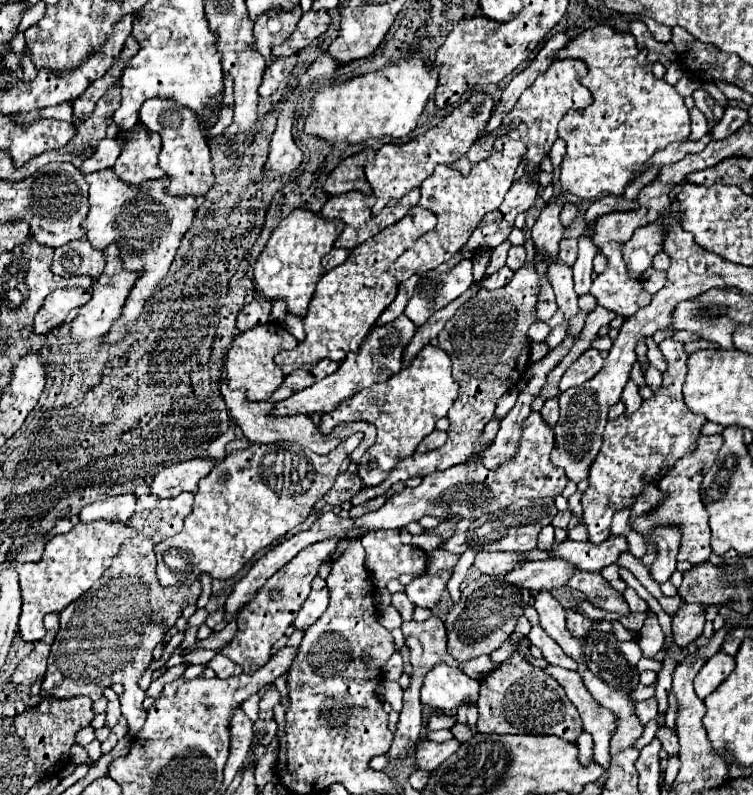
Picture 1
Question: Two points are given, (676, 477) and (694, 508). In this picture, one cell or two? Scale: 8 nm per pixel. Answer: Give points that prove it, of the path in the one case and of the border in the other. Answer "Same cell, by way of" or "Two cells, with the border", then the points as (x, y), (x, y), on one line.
Same cell, by way of (691, 510)

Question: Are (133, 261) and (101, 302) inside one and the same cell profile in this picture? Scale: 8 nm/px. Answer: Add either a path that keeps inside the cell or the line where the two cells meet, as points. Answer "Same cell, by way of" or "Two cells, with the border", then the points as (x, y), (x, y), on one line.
Two cells, with the border (122, 308), (134, 283), (136, 283), (136, 279), (139, 277), (139, 273), (128, 271), (124, 267), (118, 249)

